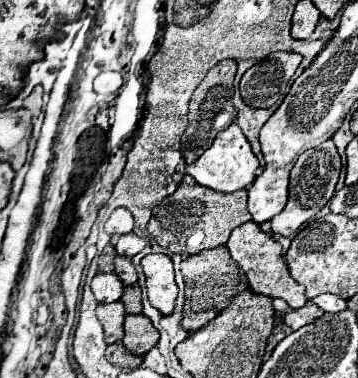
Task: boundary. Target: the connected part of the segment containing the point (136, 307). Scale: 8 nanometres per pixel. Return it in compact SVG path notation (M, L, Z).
M134 283L134 285L128 285L124 287L124 295L120 299L126 307L126 313L142 313L142 291L140 291L140 285Z

